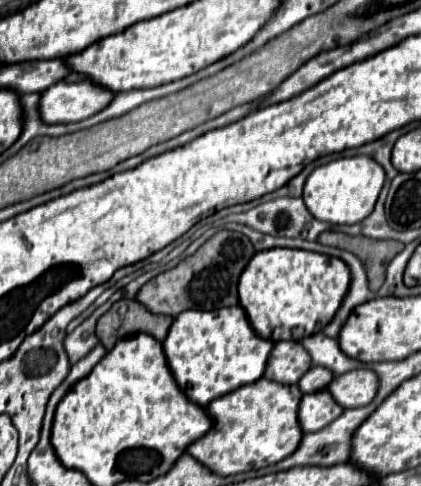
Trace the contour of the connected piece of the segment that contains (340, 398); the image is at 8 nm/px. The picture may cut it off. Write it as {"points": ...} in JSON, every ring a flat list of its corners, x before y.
{"points":[[354,369,334,377,326,391,330,391,334,401,344,409,368,405,378,391,378,377,372,369]]}

